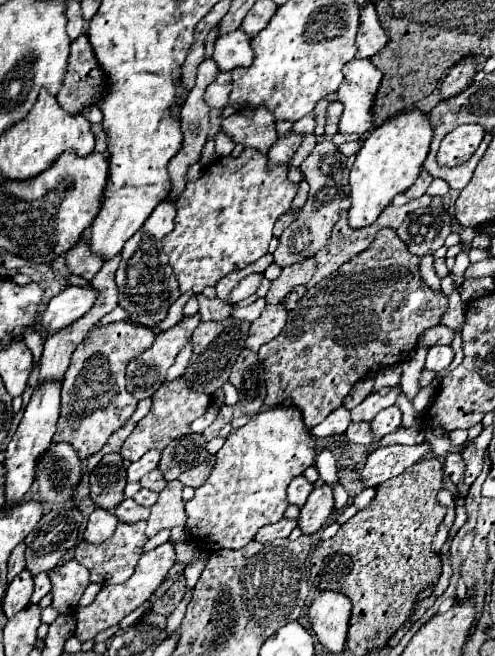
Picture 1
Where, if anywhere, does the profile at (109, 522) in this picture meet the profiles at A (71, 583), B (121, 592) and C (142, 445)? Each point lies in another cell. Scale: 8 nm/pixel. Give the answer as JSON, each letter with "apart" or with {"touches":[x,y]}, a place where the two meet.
{"A":"apart","B":"apart","C":"apart"}

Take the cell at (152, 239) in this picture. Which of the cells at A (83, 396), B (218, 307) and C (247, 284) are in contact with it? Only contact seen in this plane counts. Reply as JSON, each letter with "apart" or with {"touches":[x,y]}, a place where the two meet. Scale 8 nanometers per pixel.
{"A":{"touches":[139,323]},"B":"apart","C":"apart"}

